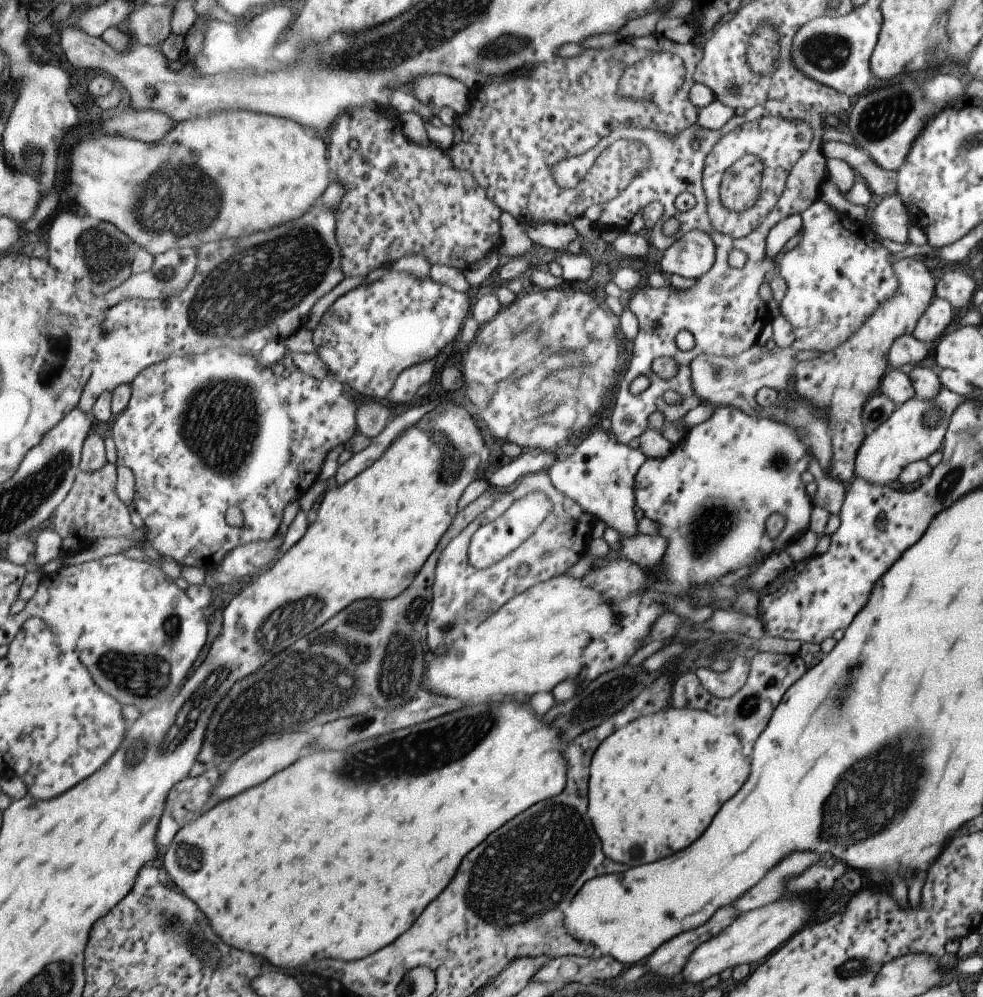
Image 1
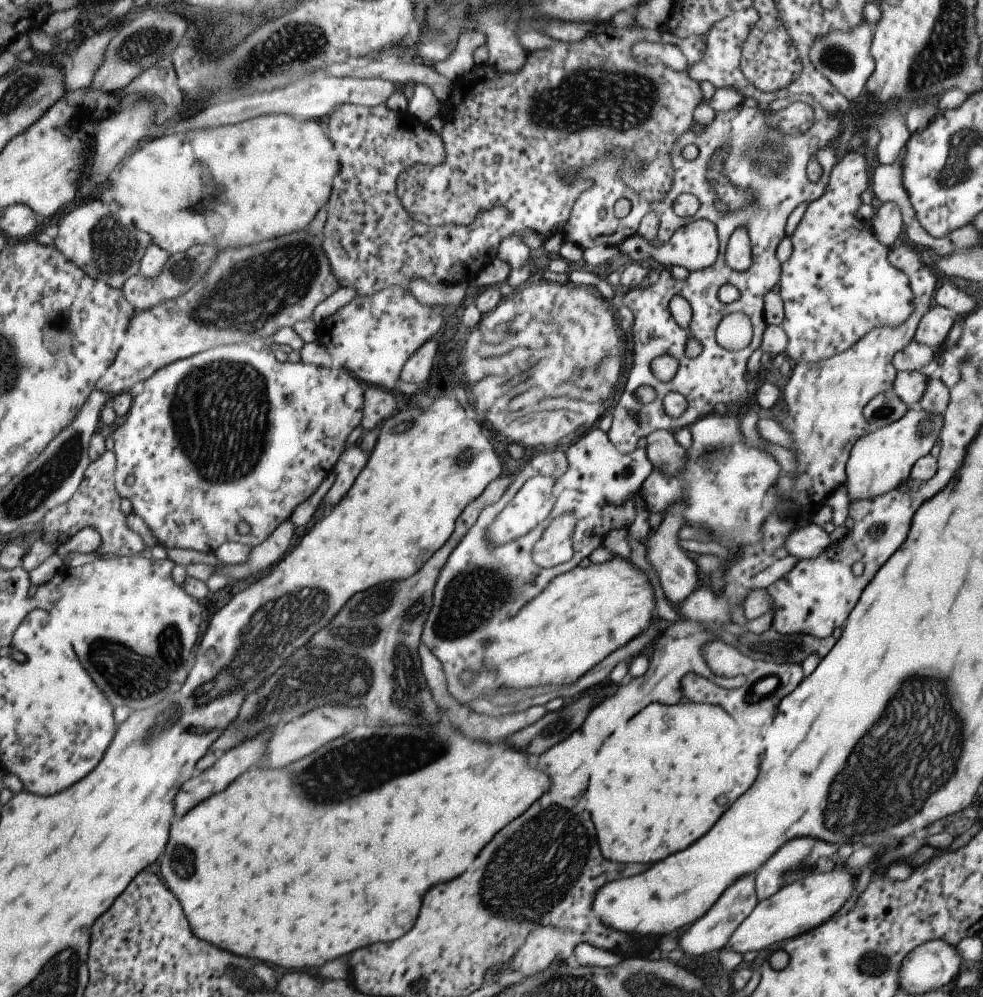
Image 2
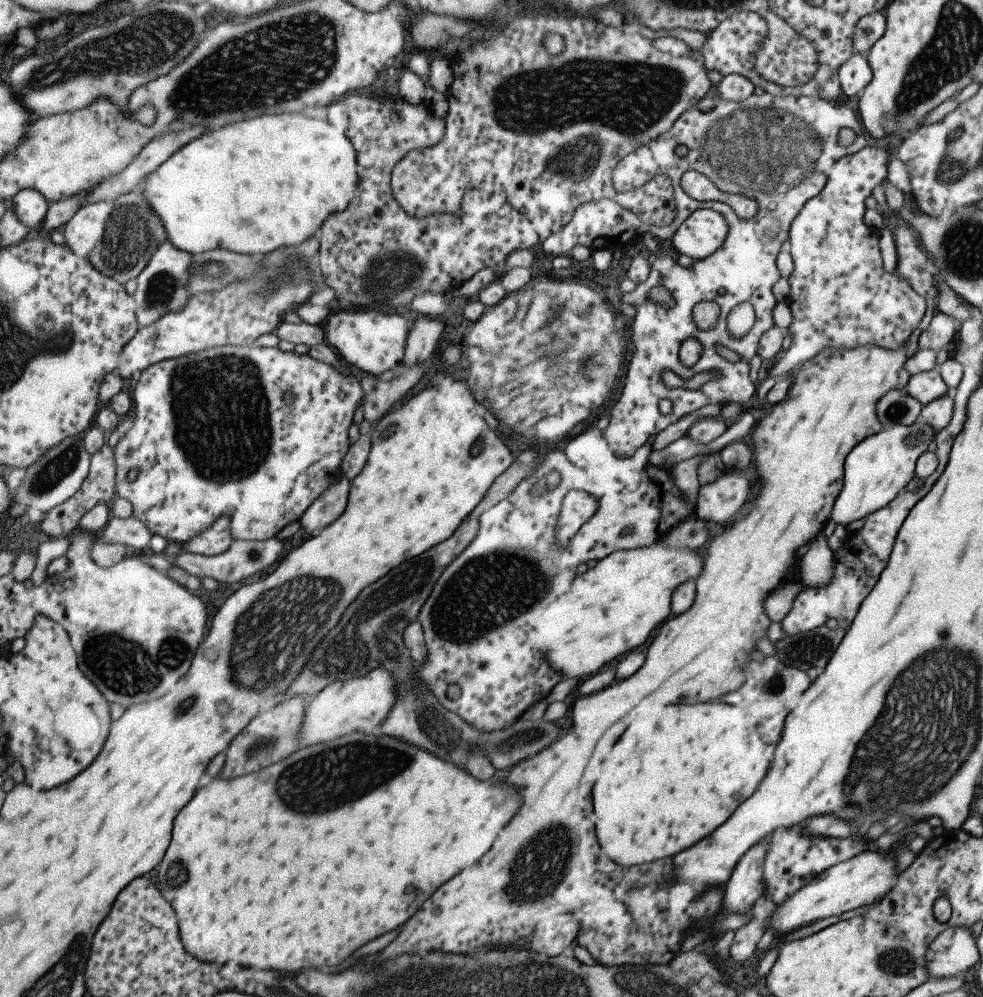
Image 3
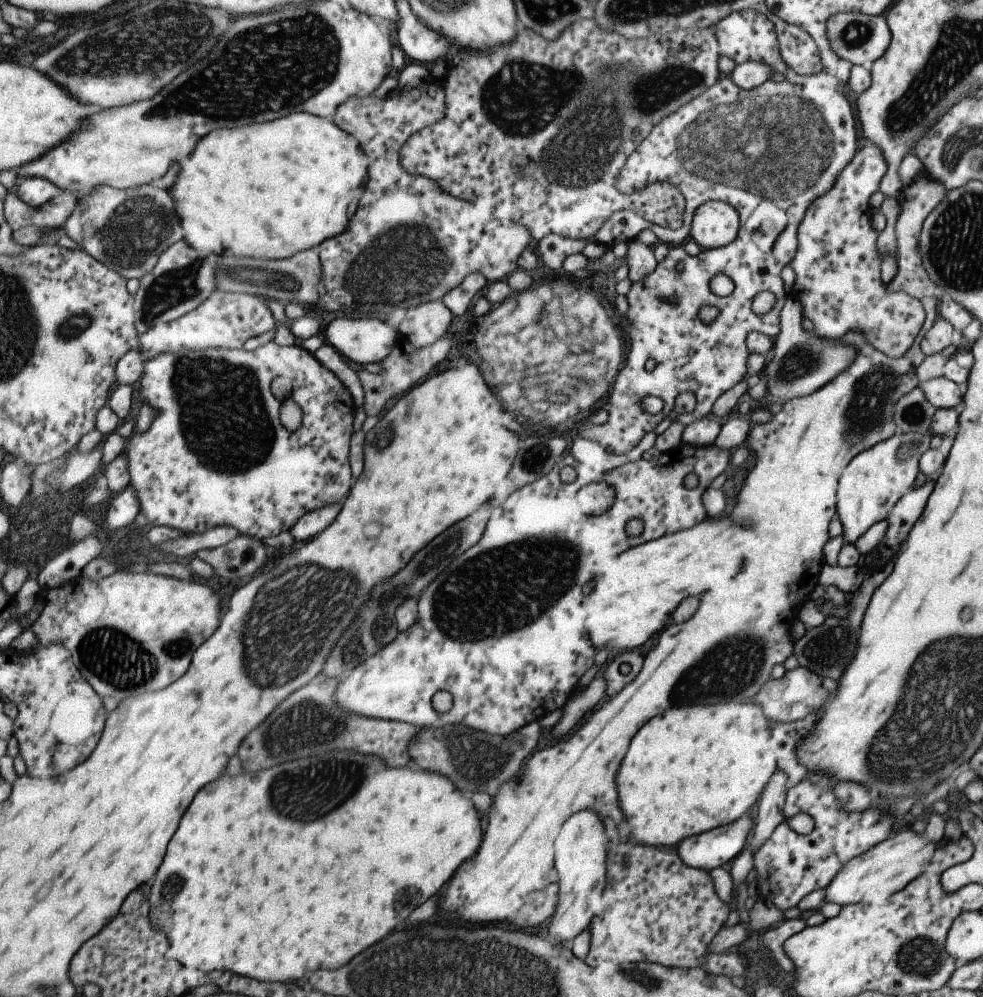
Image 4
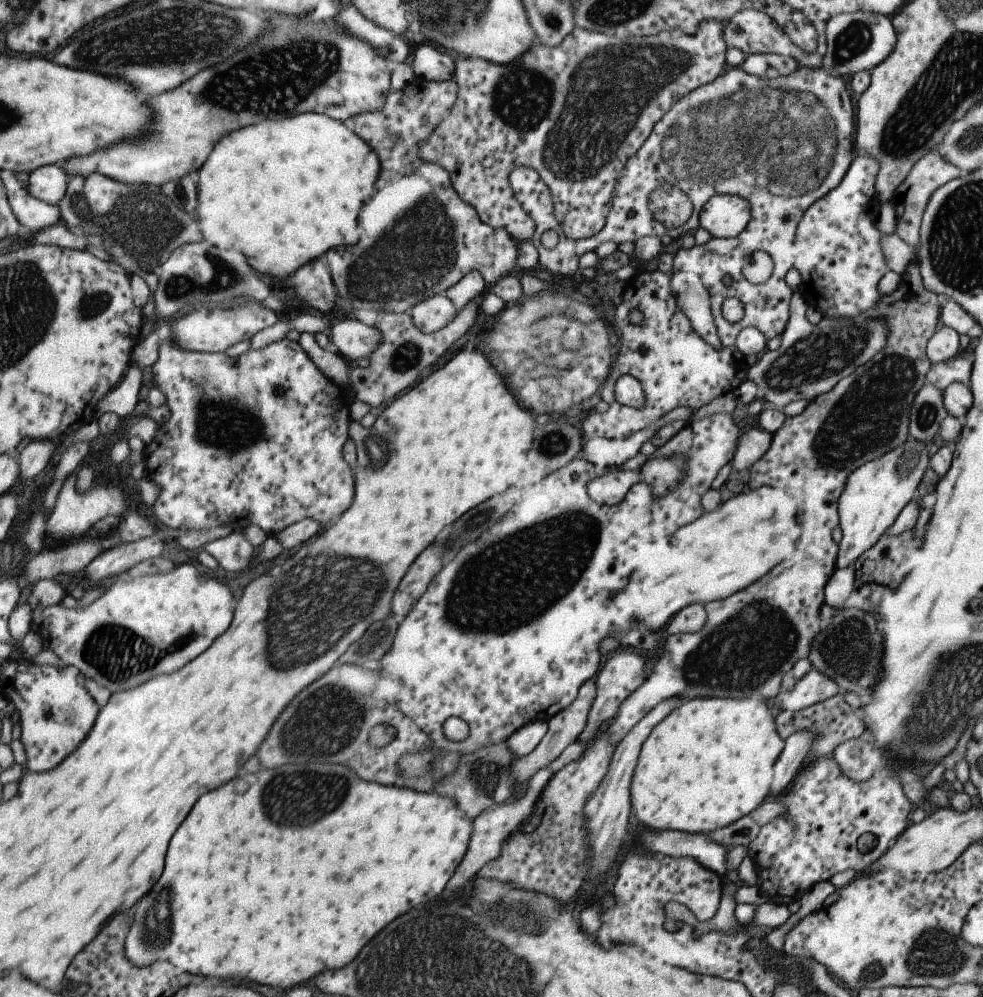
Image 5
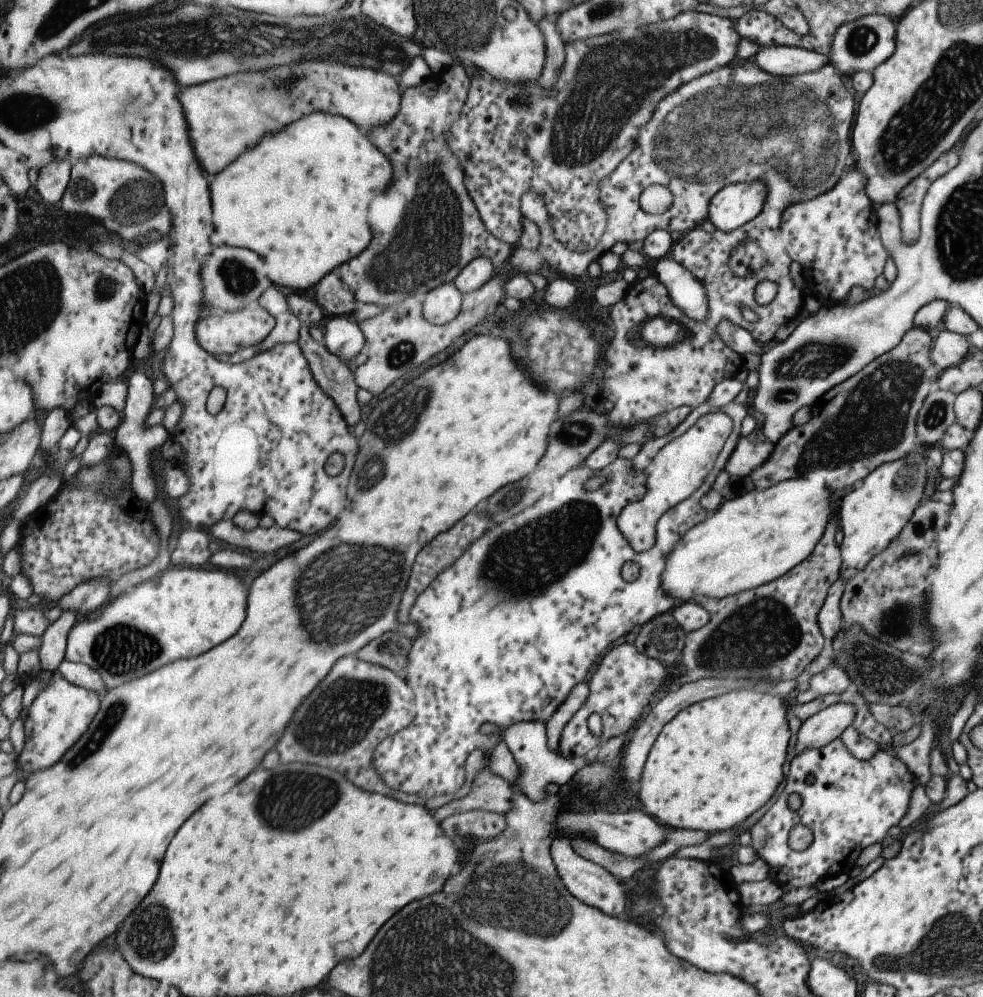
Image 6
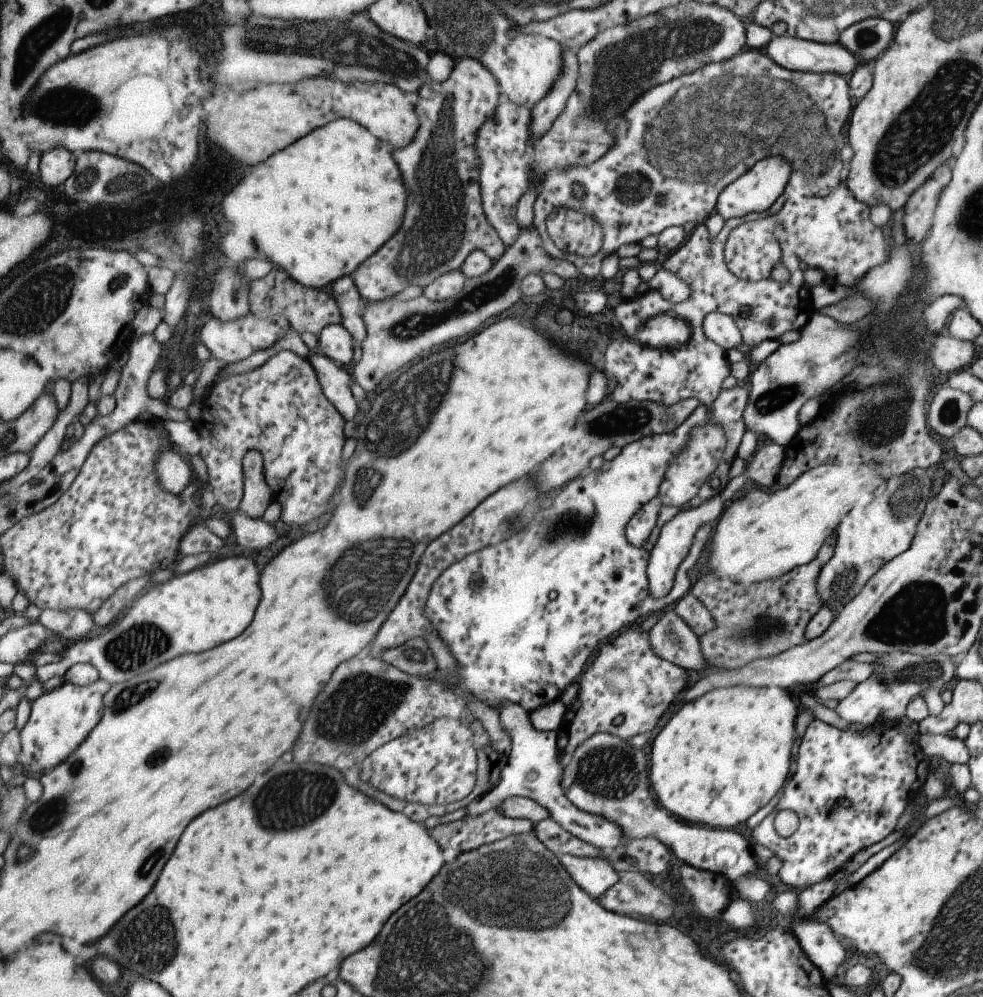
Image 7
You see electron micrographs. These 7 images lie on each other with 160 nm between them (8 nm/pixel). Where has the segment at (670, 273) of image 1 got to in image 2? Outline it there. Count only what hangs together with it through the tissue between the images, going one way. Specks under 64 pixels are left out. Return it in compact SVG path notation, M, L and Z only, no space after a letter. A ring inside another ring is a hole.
M707 219L688 220L686 224L677 228L670 236L670 239L666 240L662 246L649 244L644 238L635 234L629 236L629 238L625 238L616 249L612 250L612 252L615 251L628 254L632 260L638 262L651 257L653 260L659 262L659 264L665 266L665 268L677 265L691 272L701 270L715 262L718 251L718 238L716 237L714 224L710 223Z

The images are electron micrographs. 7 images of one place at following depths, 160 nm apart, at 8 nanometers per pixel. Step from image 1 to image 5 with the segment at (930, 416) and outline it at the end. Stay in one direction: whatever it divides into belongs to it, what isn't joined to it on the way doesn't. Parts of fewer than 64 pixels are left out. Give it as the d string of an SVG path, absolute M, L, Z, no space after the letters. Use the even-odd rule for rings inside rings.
M908 436L897 448L866 462L848 474L837 501L838 526L842 537L838 544L835 568L853 566L857 558L869 550L895 522L903 506L915 498L915 488L923 472L929 467L927 449L928 444Z

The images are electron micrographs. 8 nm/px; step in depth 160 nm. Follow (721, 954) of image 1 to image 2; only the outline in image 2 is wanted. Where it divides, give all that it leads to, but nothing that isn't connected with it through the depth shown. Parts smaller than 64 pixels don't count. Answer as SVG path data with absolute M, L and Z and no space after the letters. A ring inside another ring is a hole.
M836 864L830 872L809 873L806 877L783 885L769 898L758 901L723 947L743 954L752 950L759 952L771 944L795 938L830 919L851 896L856 881L856 873Z

